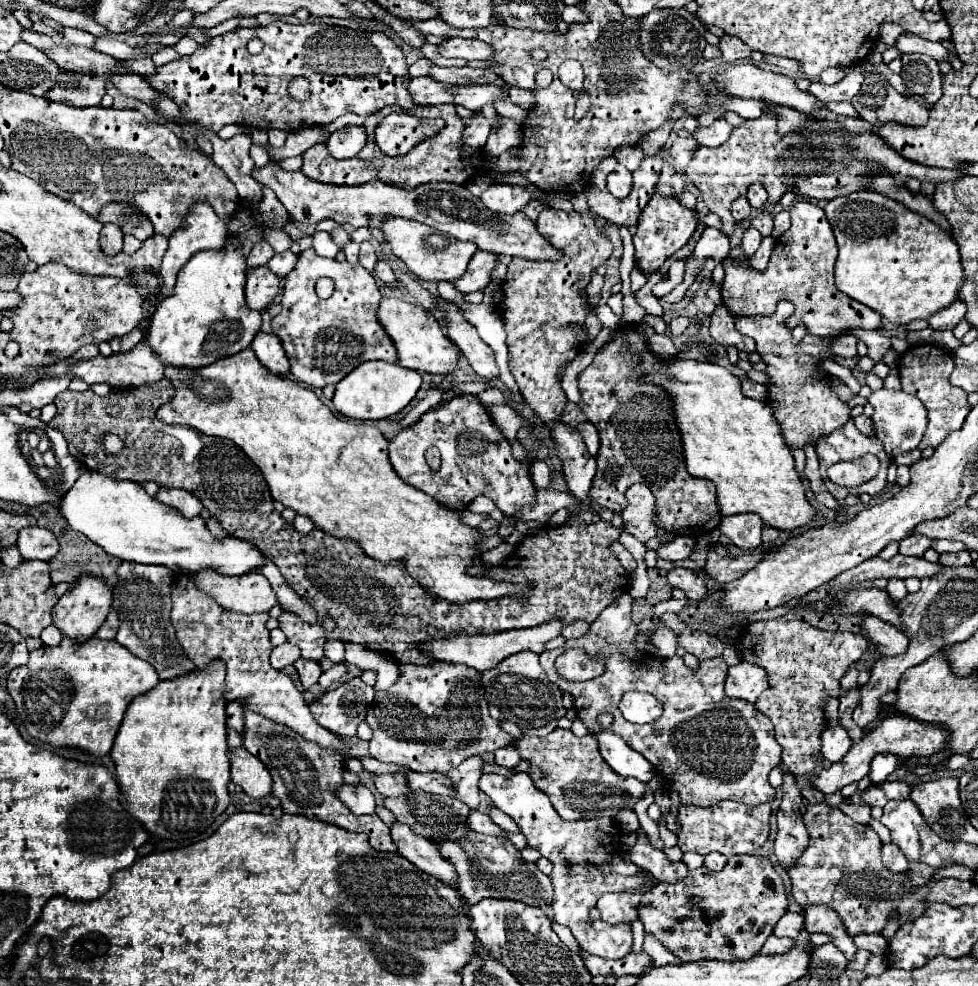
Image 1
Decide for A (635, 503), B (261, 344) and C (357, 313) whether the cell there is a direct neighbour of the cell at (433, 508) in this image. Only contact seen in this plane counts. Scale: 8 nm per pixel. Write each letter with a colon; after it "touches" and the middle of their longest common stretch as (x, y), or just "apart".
A: apart
B: touches (265, 366)
C: touches (299, 381)

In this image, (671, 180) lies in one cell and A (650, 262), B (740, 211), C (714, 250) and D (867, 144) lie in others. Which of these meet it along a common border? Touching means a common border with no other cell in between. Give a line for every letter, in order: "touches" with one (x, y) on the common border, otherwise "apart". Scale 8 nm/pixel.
A: touches (665, 196)
B: apart
C: apart
D: touches (685, 178)

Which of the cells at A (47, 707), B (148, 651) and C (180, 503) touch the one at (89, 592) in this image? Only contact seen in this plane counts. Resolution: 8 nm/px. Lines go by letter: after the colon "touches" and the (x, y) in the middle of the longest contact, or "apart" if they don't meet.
A: touches (77, 640)
B: touches (112, 597)
C: apart

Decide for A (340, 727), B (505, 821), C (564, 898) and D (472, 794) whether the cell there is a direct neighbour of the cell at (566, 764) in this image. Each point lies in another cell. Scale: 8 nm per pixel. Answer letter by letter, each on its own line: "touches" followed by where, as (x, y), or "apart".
A: apart
B: apart
C: touches (556, 810)
D: apart

